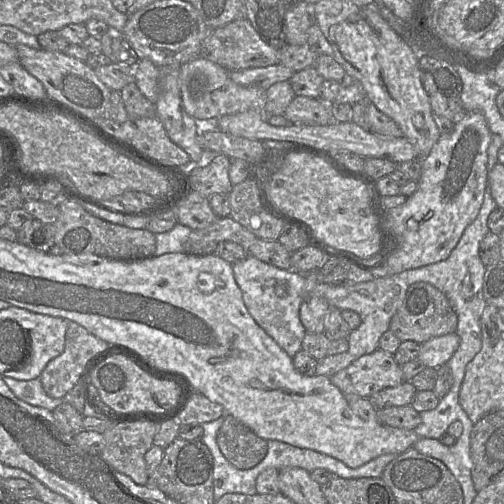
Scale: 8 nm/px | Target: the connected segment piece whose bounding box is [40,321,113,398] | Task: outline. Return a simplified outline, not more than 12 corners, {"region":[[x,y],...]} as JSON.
{"region":[[68,321],[63,353],[40,375],[45,392],[63,398],[87,361],[111,344]]}

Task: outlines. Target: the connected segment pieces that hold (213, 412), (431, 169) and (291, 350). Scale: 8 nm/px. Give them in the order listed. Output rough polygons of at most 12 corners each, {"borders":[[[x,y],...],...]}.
{"borders":[[[193,392],[178,415],[181,425],[204,424],[225,414],[221,404]],[[469,112],[382,216],[389,277],[447,259],[477,217],[491,132]],[[250,254],[233,274],[250,315],[293,358],[305,274]]]}

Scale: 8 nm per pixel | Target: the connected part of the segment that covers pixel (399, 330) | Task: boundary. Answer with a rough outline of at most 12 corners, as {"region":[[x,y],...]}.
{"region":[[411,285],[389,330],[422,344],[454,333],[457,314],[440,290]]}

